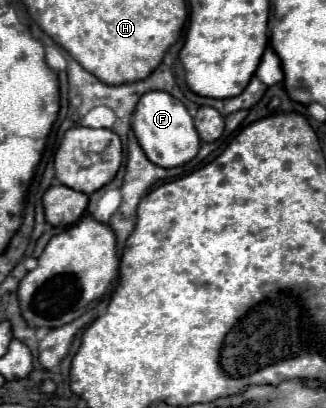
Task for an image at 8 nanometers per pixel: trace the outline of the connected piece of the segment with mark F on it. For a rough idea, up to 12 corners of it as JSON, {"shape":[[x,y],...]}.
{"shape":[[148,91],[132,117],[146,157],[164,169],[196,157],[200,137],[170,93]]}

